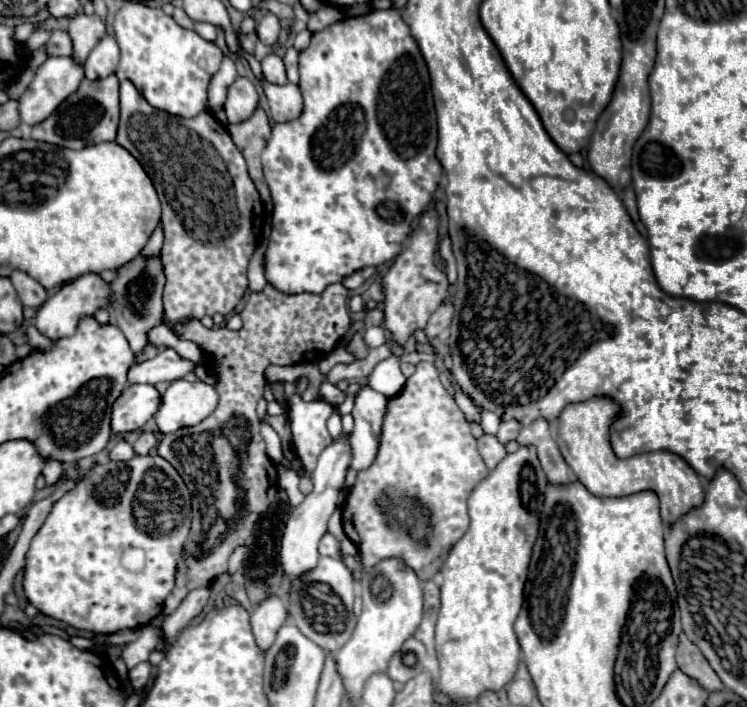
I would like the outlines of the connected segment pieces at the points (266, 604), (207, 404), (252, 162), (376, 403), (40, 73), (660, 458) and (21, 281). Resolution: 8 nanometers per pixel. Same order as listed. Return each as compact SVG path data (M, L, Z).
M281 597L265 599L261 605L255 607L255 611L251 613L251 629L261 653L265 653L271 647L279 627L283 627L287 619L289 615L285 609L285 601Z
M173 381L161 397L161 405L155 413L155 421L161 433L173 433L181 427L193 427L209 417L217 407L217 391L199 381Z
M257 107L255 113L251 115L251 119L237 123L237 125L227 125L227 131L247 161L249 175L261 193L265 209L271 211L273 209L271 191L269 191L269 185L261 171L261 153L267 147L267 139L271 137L271 125L269 125L265 111L261 107Z
M361 385L359 391L355 393L355 407L351 413L355 419L355 431L349 441L353 455L351 467L357 471L369 467L375 459L385 405L387 397L373 391L369 385Z
M49 57L43 65L39 65L35 79L19 99L21 121L27 125L35 125L47 119L69 95L73 95L79 89L79 83L83 81L83 77L85 77L83 63L77 63L73 57Z
M595 397L585 403L567 405L555 425L557 445L571 467L575 479L595 497L627 497L639 491L653 491L661 501L661 519L665 525L677 523L691 509L705 501L703 479L675 453L655 451L629 459L617 459L609 445L609 425L619 415L619 407L607 397Z
M15 269L9 279L11 279L11 283L15 285L17 295L19 295L21 303L23 303L25 307L37 309L37 307L41 307L41 305L45 303L45 299L47 299L45 289L43 289L35 279L31 279L25 271L17 271L17 269Z

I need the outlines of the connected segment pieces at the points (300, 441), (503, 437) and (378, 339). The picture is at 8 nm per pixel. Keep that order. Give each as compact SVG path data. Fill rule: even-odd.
M299 395L289 399L289 423L293 433L293 447L307 473L315 471L317 457L331 443L327 419L333 415L333 405L327 401L305 403Z
M501 421L497 439L499 439L503 445L509 443L509 441L515 441L517 435L519 435L519 429L521 429L521 425L519 425L517 421Z
M369 327L367 331L365 331L365 343L367 343L367 347L379 347L379 345L383 345L387 341L387 337L385 337L385 331L383 331L383 327Z

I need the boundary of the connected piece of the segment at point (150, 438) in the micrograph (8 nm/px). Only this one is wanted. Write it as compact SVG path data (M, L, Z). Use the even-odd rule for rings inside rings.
M143 431L135 441L133 441L133 449L137 455L149 455L149 451L157 445L157 439L151 431Z

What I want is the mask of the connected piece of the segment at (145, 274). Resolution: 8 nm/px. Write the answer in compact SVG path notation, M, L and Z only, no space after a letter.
M141 255L135 257L131 263L119 269L119 277L111 283L111 307L115 309L117 327L123 331L133 353L139 353L147 345L147 331L163 323L161 291L163 291L163 269L159 257L155 259L145 259Z

